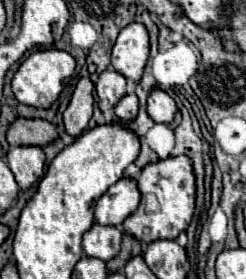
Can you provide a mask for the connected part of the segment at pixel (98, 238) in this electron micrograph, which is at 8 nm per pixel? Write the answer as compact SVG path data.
M93 223L93 227L83 235L83 249L89 257L99 257L103 261L109 261L119 253L121 247L121 231L113 225L99 225Z

